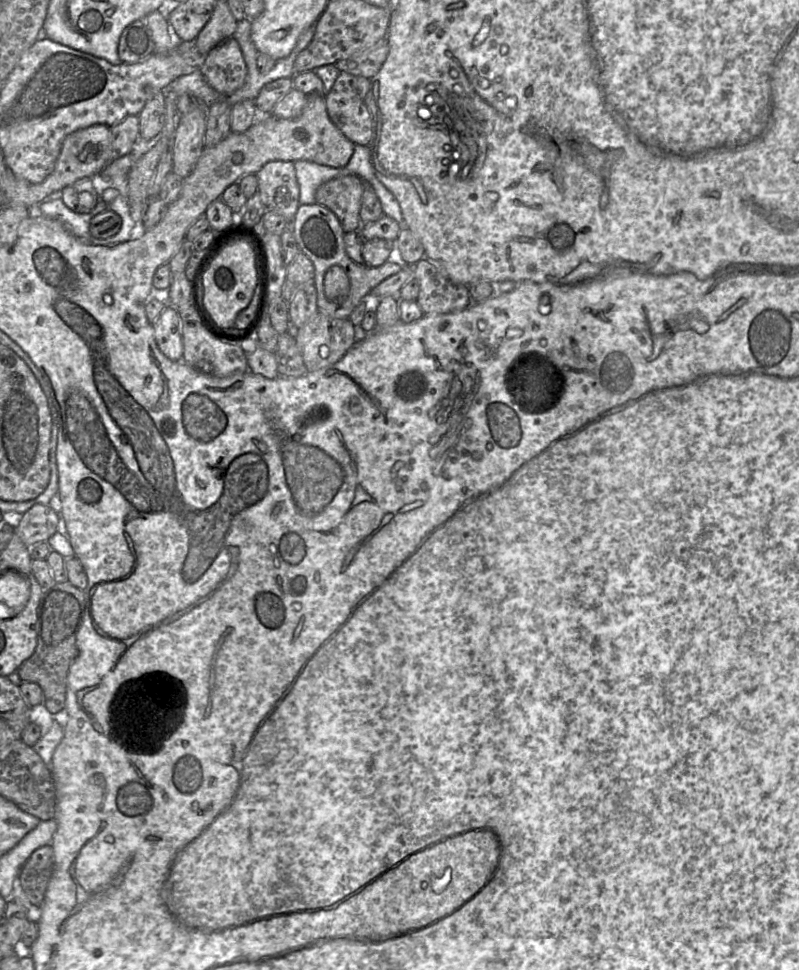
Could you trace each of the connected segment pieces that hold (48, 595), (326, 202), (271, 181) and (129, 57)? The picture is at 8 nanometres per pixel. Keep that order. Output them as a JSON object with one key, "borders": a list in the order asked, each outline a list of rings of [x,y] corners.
{"borders":[[[[56,582],[43,591],[37,620],[37,645],[32,656],[17,670],[22,682],[38,684],[44,694],[43,705],[52,715],[64,711],[69,668],[77,655],[76,634],[84,619],[85,591],[70,582]]],[[[352,174],[331,179],[316,191],[316,203],[330,209],[339,219],[345,233],[361,228],[360,209],[365,184]]],[[[280,160],[268,162],[256,173],[256,176],[258,179],[258,193],[267,210],[282,215],[286,219],[288,226],[292,225],[293,232],[293,220],[301,205],[294,162]]],[[[145,19],[125,27],[119,38],[117,52],[125,64],[138,63],[155,52],[151,31]]]]}

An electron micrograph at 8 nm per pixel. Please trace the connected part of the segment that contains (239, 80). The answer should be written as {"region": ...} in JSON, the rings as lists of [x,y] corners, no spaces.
{"region":[[[234,37],[224,40],[205,55],[200,67],[207,84],[220,94],[231,94],[245,83],[247,66]]]}

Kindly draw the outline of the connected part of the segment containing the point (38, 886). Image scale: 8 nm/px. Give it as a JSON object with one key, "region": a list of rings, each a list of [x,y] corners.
{"region":[[[45,845],[36,849],[19,873],[22,889],[29,902],[42,907],[44,895],[52,875],[54,852],[51,845]]]}

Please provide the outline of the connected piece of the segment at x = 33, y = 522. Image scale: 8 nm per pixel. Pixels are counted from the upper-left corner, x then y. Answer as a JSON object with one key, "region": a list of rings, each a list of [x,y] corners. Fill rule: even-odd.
{"region":[[[35,504],[23,514],[18,526],[14,528],[14,534],[27,547],[32,547],[38,542],[46,542],[56,532],[57,524],[58,515],[49,505]]]}

